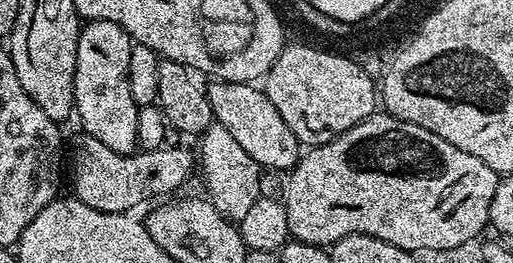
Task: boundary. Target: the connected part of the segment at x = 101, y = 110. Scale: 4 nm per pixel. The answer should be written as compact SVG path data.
M87 21L80 28L75 68L75 113L83 124L82 132L95 136L122 154L134 154L137 139L139 105L129 91L129 55L133 42L117 23Z

